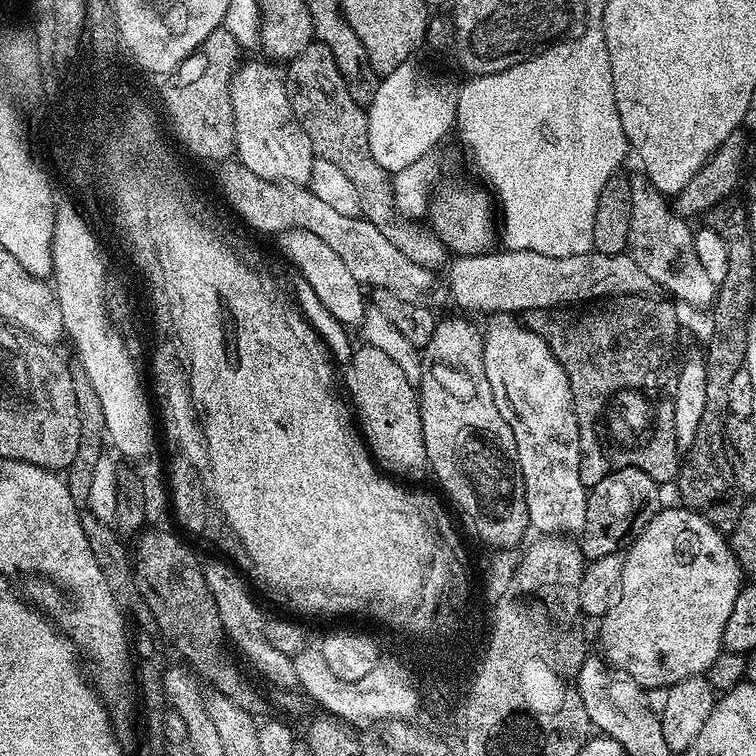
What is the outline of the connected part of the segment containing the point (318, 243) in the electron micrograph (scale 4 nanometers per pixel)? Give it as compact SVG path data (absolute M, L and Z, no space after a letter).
M285 230L279 233L278 240L280 240L281 249L279 248L279 251L282 253L283 259L292 268L293 266L297 268L298 276L310 284L315 294L318 294L319 301L326 306L326 310L334 316L337 322L343 324L348 330L352 330L355 324L356 327L363 325L366 311L365 289L356 281L354 274L350 274L350 270L346 270L345 264L338 258L338 254L334 254L334 250L330 250L330 246L326 246L326 242L322 242L322 238L309 232Z

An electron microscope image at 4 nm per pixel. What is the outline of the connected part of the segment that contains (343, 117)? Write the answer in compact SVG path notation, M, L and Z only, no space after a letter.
M313 42L292 60L287 61L288 76L283 77L284 89L290 98L290 110L294 110L294 118L306 130L306 138L310 138L312 151L317 157L333 166L339 166L342 174L350 178L354 191L358 194L360 216L370 221L381 234L402 250L410 262L423 268L440 270L450 258L447 246L436 237L436 233L427 227L419 228L419 223L398 218L392 176L370 154L370 138L368 137L368 113L354 98L350 98L350 90L338 70L334 56L326 46Z

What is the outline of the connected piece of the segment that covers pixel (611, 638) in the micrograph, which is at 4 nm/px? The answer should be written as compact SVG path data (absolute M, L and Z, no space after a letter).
M664 506L628 545L623 557L620 597L599 621L603 659L645 690L669 689L687 676L705 675L724 648L726 621L742 587L740 564L725 533L691 508Z

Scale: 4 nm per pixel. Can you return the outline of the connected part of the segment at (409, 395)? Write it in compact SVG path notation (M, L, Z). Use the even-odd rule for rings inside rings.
M369 344L353 351L352 360L343 372L344 384L348 387L347 399L354 409L362 439L373 457L385 469L397 468L400 472L423 469L428 463L428 455L422 434L420 397L413 384L406 382L406 374L402 374L401 368L384 351Z

